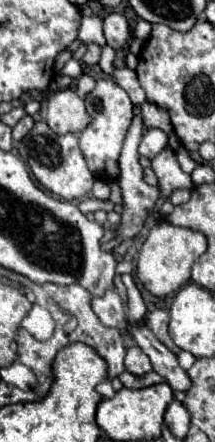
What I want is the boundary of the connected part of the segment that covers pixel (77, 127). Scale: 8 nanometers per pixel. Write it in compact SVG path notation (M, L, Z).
M63 89L51 93L51 97L47 99L45 121L51 127L51 131L57 135L65 135L65 133L77 135L91 123L91 117L85 111L83 99L75 91Z

